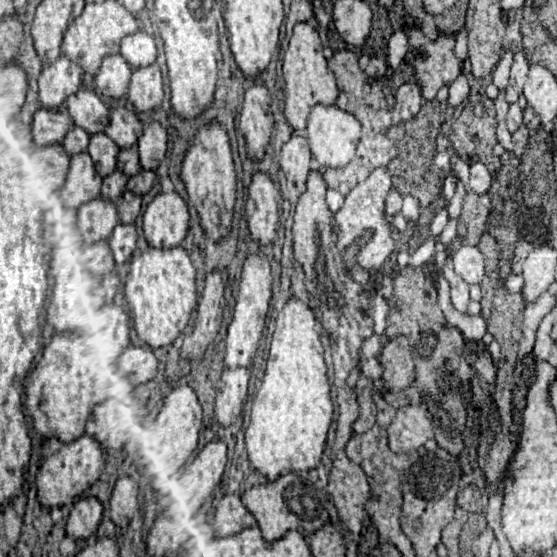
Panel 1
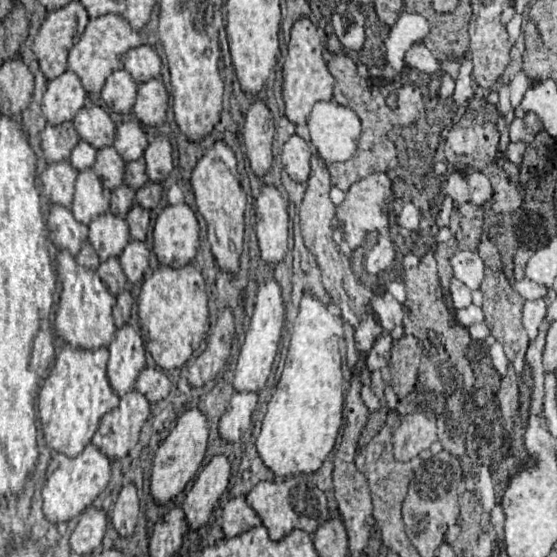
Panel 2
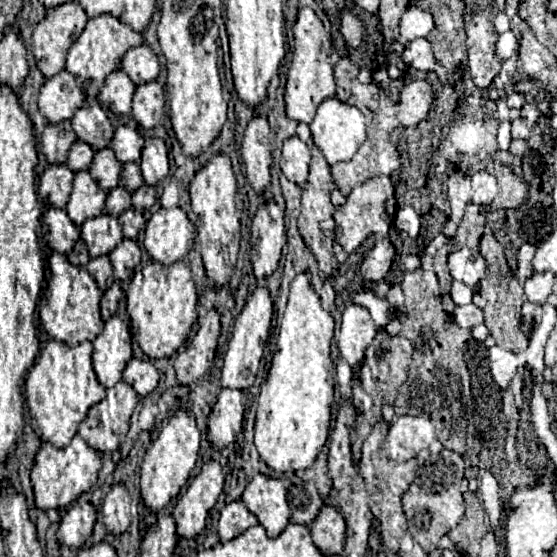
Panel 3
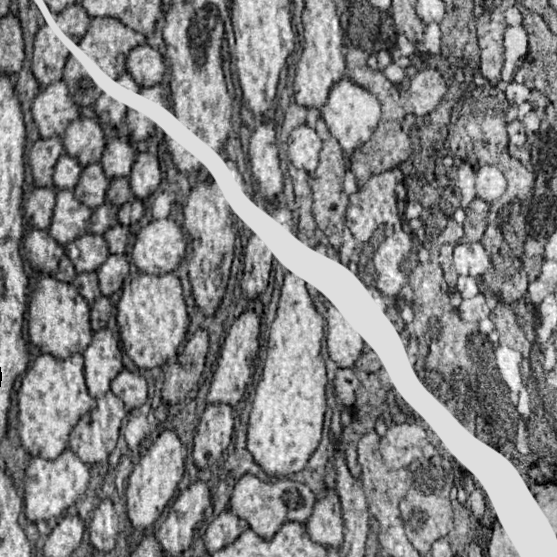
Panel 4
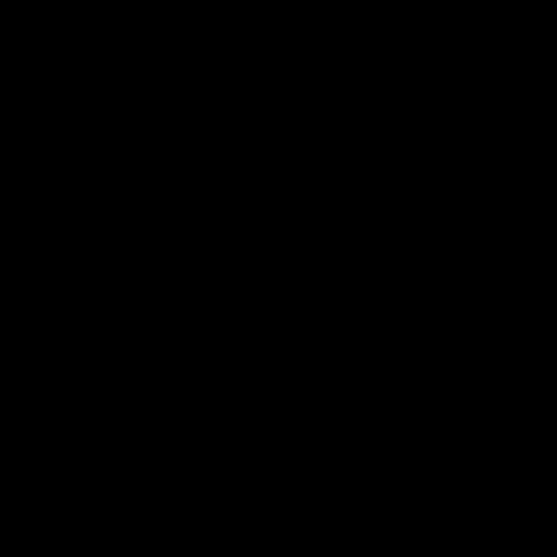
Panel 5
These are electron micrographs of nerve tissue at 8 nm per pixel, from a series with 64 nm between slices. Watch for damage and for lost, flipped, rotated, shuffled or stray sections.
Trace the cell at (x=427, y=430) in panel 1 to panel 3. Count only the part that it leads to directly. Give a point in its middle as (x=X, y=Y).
(x=408, y=436)

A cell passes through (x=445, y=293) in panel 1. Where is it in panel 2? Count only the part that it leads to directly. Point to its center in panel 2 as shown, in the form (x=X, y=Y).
(x=478, y=332)

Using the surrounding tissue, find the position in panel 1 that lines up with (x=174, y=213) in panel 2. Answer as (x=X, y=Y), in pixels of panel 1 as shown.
(x=165, y=205)

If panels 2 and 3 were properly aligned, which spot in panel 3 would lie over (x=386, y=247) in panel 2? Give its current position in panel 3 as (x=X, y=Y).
(x=383, y=250)

